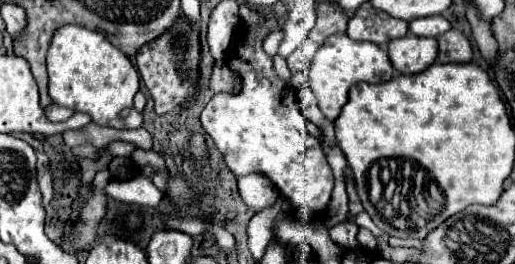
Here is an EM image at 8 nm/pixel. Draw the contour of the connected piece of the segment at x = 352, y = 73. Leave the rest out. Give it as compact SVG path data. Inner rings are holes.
M331 35L315 53L307 75L309 75L311 91L319 101L321 113L329 121L335 121L341 113L341 107L347 103L347 91L351 85L359 81L367 81L367 83L389 81L393 77L393 65L387 53L375 43L351 41L347 35Z

